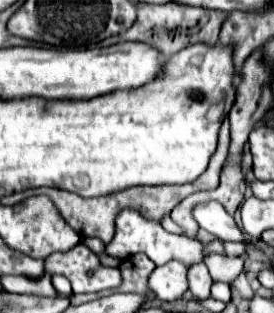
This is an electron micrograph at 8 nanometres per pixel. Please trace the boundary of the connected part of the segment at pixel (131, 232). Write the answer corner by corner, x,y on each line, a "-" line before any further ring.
122,209
116,218
116,233
106,246
106,254
126,259
134,253
146,253
156,265
168,263
170,259
184,259
184,263
198,263
202,259
202,243
184,235
172,235
162,229
162,225
154,219
146,219
136,209

